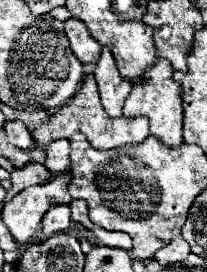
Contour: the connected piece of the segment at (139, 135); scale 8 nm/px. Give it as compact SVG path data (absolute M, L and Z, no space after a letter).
M87 75L85 81L81 83L79 91L63 107L59 107L43 125L39 125L37 129L31 131L33 139L39 145L47 145L55 139L71 137L71 133L83 133L95 149L115 149L115 147L121 147L127 143L143 141L149 135L149 121L147 121L147 117L115 117L115 119L111 119L101 105L95 77Z

